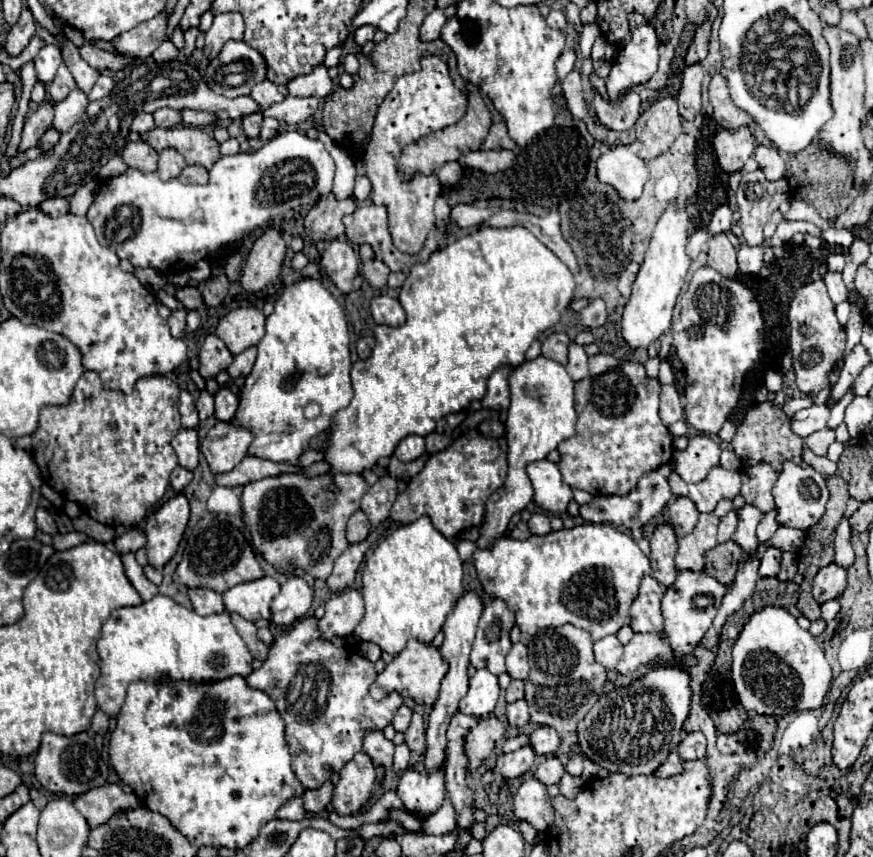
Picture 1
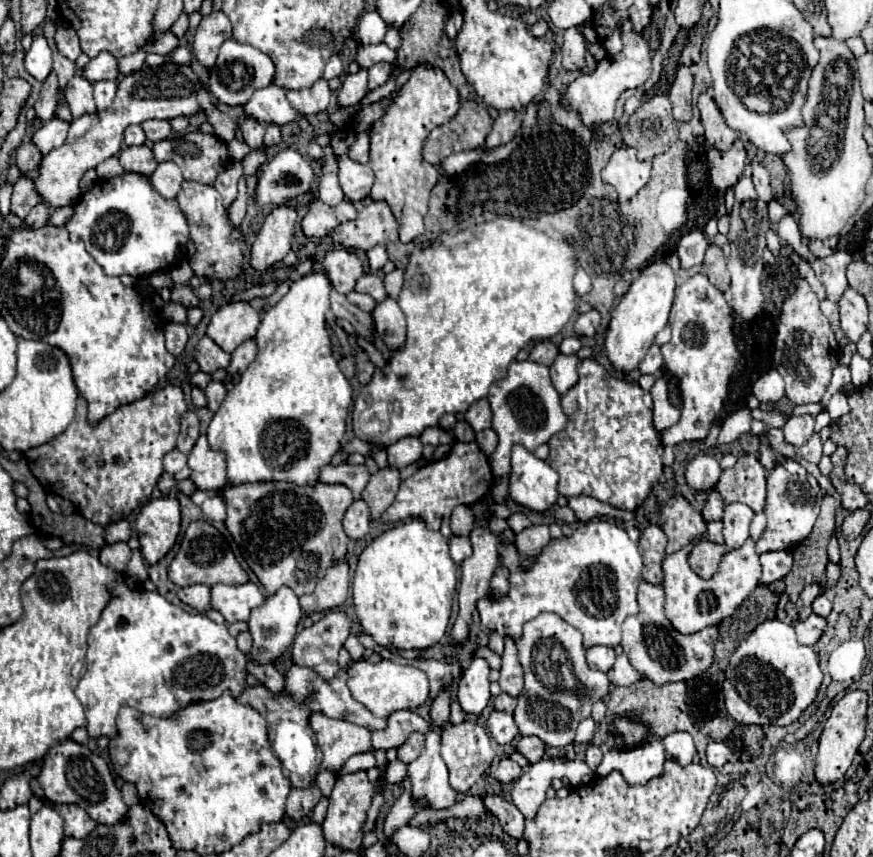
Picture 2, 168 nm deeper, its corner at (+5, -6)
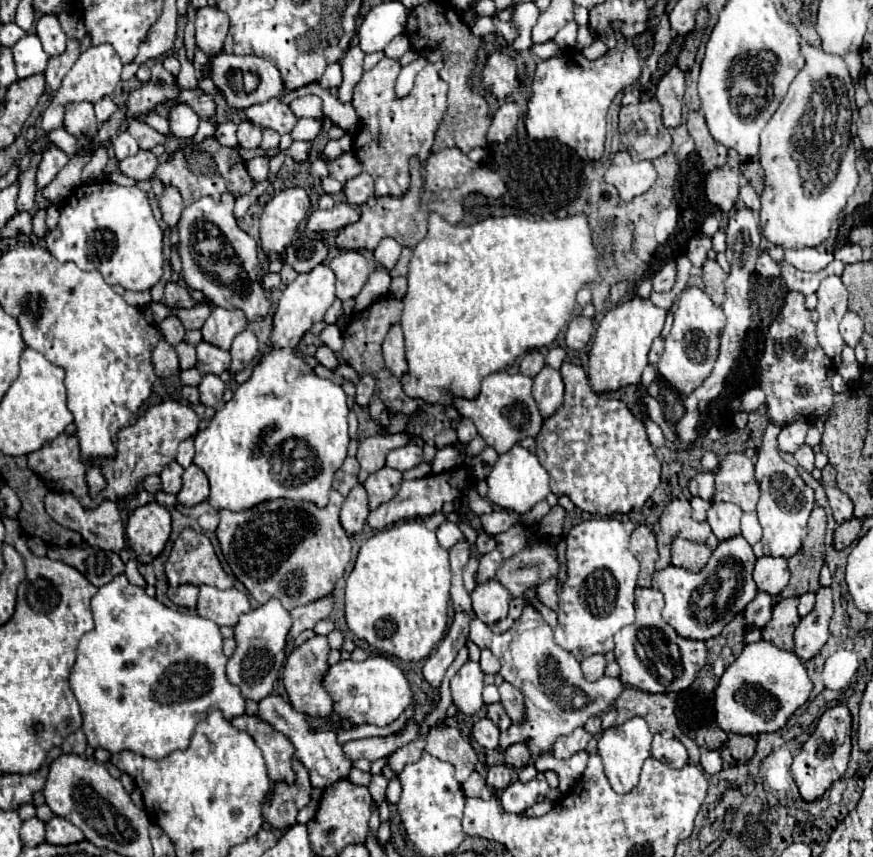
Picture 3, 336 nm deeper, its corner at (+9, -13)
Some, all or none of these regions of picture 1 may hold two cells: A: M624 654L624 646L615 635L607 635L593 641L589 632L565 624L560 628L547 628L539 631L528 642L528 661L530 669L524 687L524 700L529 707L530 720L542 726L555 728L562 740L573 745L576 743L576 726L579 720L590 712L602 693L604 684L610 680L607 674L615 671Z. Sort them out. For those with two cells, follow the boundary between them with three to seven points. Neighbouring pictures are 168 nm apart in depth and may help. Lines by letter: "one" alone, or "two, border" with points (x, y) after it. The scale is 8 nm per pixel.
A: two, border (594, 641), (594, 658), (609, 670)

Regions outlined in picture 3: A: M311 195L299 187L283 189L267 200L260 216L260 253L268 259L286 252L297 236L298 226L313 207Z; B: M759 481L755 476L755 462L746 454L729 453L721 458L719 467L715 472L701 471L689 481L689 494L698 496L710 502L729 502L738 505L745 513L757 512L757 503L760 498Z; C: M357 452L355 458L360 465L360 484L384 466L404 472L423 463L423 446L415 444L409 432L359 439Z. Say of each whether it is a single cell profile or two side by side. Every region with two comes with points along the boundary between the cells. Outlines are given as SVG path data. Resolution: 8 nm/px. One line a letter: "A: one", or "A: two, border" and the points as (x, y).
A: one
B: two, border (715, 472), (714, 487), (713, 501)
C: two, border (413, 441), (404, 446), (394, 448), (385, 457), (385, 465)

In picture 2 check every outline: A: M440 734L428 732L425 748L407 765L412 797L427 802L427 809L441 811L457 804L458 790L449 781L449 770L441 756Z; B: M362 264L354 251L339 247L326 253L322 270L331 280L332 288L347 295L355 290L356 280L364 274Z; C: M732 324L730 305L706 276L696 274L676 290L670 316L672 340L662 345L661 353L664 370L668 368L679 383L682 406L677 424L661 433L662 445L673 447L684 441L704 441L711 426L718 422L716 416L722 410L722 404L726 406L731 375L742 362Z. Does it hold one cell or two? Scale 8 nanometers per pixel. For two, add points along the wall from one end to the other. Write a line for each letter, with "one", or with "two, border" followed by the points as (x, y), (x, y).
A: one
B: one
C: one

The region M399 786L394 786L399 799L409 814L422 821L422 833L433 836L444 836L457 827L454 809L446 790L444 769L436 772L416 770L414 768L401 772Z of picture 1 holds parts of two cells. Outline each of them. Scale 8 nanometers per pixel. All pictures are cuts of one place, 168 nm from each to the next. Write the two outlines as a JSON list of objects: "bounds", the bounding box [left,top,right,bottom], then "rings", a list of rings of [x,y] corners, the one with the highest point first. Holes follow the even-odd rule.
[{"bounds":[394,768,448,820],"rings":[[[414,768],[401,772],[399,786],[394,786],[399,799],[409,814],[419,820],[425,820],[441,808],[448,797],[444,769],[436,772],[416,770]]]},{"bounds":[422,797,457,836],"rings":[[[445,797],[443,804],[435,814],[422,820],[422,833],[433,836],[444,836],[453,832],[457,827],[454,809],[449,797]]]}]

